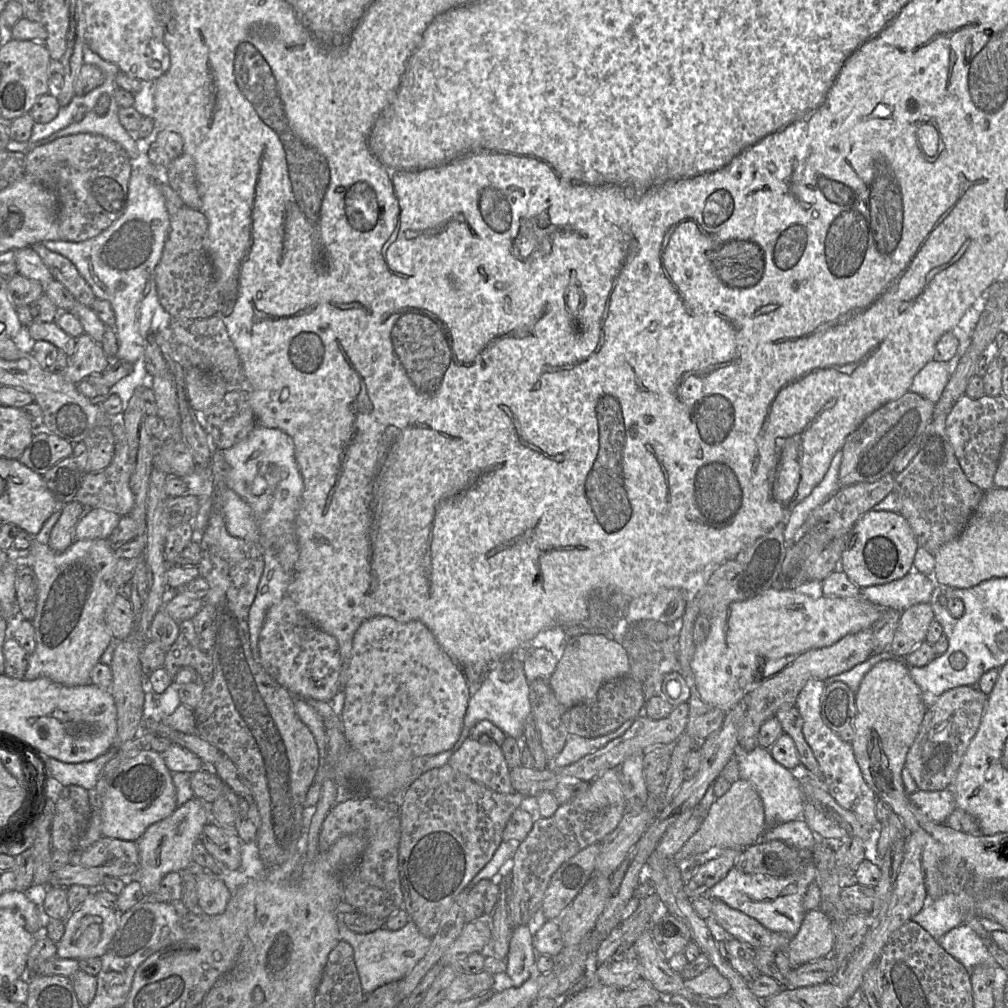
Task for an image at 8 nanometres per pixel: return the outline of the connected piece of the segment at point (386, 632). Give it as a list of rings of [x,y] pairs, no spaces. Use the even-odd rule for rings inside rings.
[[[379,616],[364,621],[354,635],[338,707],[349,746],[370,764],[395,766],[451,749],[460,736],[470,696],[464,673],[426,625]]]

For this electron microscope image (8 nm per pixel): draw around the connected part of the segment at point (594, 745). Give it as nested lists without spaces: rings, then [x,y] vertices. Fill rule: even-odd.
[[[628,720],[615,731],[594,738],[586,738],[568,733],[563,749],[551,762],[552,767],[559,768],[570,765],[584,756],[595,752],[608,742],[621,736],[633,724],[634,720]]]

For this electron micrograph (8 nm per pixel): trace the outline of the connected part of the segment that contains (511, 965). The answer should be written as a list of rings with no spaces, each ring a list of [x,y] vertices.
[[[527,925],[512,930],[506,957],[506,976],[512,987],[520,987],[530,978],[530,968],[535,963],[536,951],[533,935]]]

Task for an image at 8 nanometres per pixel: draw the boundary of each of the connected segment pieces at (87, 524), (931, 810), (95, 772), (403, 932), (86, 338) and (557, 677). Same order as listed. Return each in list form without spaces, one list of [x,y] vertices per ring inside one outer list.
[[[89,508],[76,525],[75,540],[107,539],[120,518],[120,515],[102,508]]]
[[[917,789],[909,797],[923,814],[937,823],[944,823],[956,808],[955,797],[951,789],[941,791]]]
[[[112,747],[92,761],[80,763],[65,763],[50,757],[45,757],[45,759],[57,787],[78,785],[91,791],[96,786],[104,766],[116,756],[117,752],[118,749]]]
[[[340,915],[338,930],[341,940],[348,942],[354,950],[354,961],[365,995],[372,993],[380,986],[399,981],[408,975],[426,955],[431,945],[431,938],[422,935],[411,920],[397,931],[381,927],[371,933],[360,934],[349,930]]]
[[[85,332],[76,338],[75,352],[68,359],[63,376],[74,384],[91,374],[100,374],[111,363],[102,346]]]
[[[583,634],[571,637],[568,641],[549,678],[549,686],[558,702],[569,709],[592,702],[604,683],[628,675],[629,671],[629,654],[618,641],[603,634]]]

